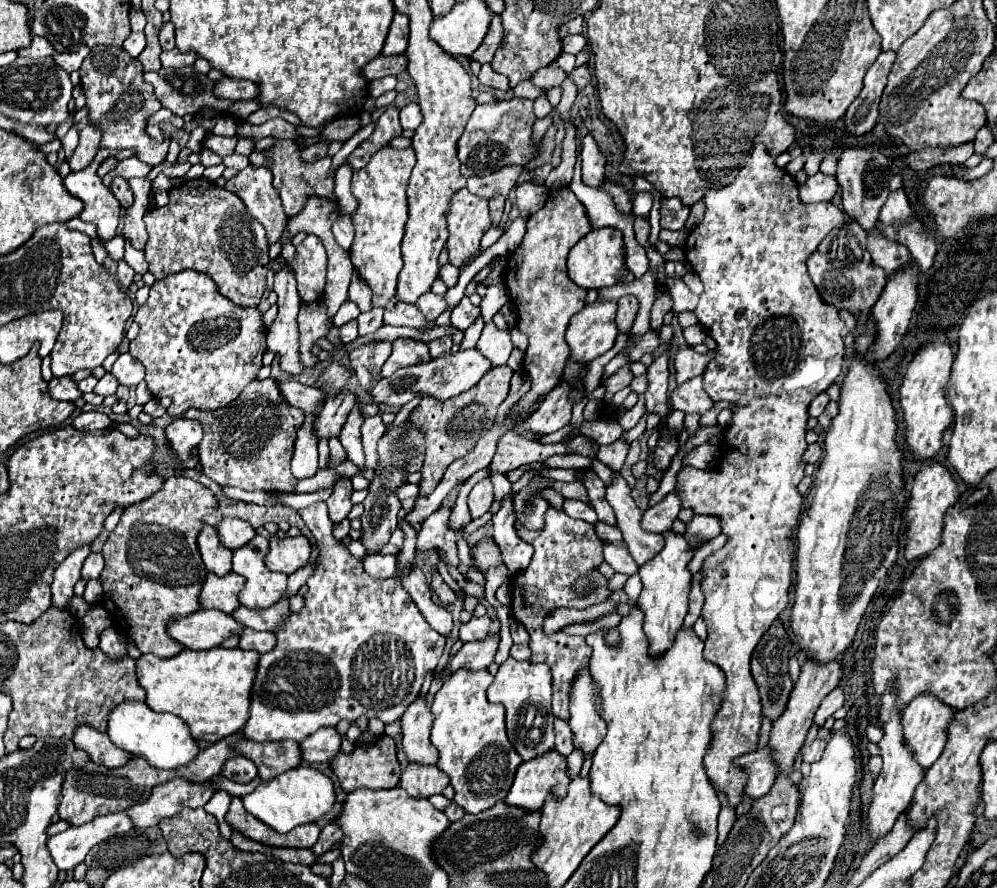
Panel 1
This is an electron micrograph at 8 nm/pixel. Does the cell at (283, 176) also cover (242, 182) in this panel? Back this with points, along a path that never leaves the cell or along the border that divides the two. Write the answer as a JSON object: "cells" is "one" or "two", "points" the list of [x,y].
{"cells":"two","points":[[250,163],[257,167],[268,167],[269,171],[272,171],[274,186],[279,192],[281,203],[289,217]]}

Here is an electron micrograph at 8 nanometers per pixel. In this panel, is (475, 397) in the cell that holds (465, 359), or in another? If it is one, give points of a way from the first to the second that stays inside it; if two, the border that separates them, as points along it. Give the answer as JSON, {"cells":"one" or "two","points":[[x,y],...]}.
{"cells":"two","points":[[423,397],[433,396],[433,399],[441,401],[452,399],[454,396],[475,387],[482,379],[482,376],[493,365]]}

